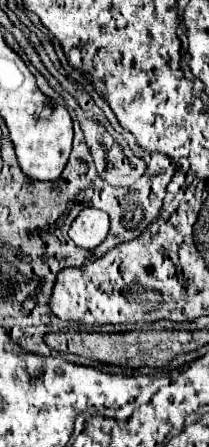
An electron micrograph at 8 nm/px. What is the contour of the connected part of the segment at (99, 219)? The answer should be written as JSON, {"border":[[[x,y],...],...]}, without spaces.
{"border":[[[82,209],[70,225],[70,239],[84,249],[94,249],[108,235],[108,215],[100,209]]]}

